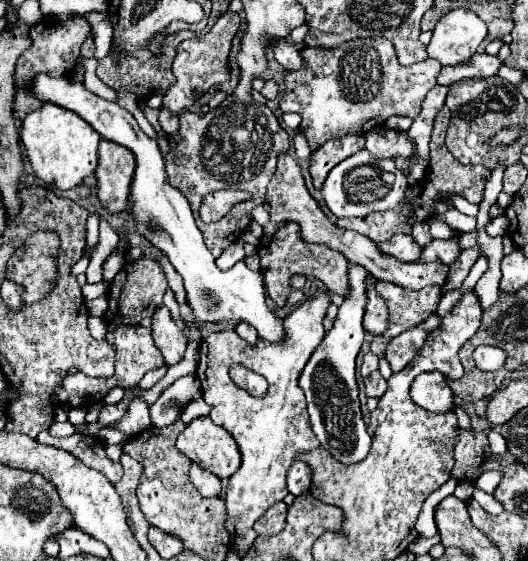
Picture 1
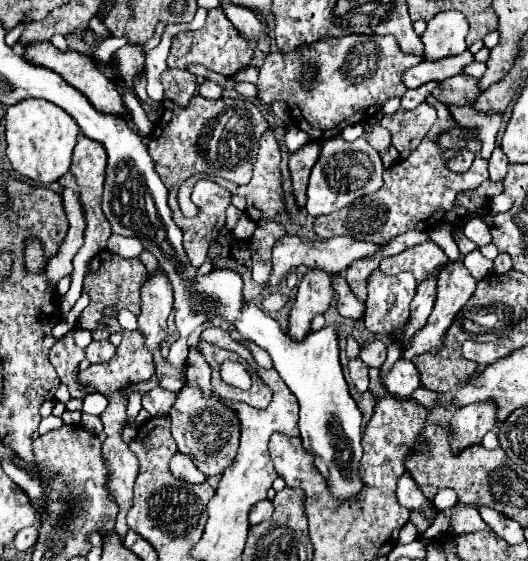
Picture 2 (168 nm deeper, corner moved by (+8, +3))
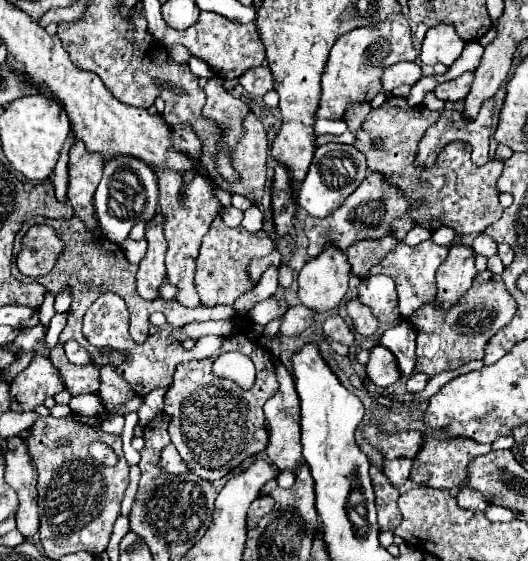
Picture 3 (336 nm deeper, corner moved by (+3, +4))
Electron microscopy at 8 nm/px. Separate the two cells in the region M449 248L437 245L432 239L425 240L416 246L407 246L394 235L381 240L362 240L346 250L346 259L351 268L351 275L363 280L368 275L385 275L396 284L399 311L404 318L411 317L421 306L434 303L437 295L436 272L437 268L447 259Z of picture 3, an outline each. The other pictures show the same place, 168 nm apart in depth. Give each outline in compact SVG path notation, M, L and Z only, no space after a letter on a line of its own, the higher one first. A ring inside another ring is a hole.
M394 235L381 240L362 240L346 250L346 259L351 268L351 275L363 280L368 277L373 266L379 264L389 252L400 246L400 241Z
M432 239L425 240L416 246L407 246L401 242L398 248L389 252L388 256L371 268L369 275L385 275L393 279L398 293L399 311L402 317L408 318L421 306L434 303L436 300L437 268L440 268L441 264L445 262L448 252L449 248L435 244Z

